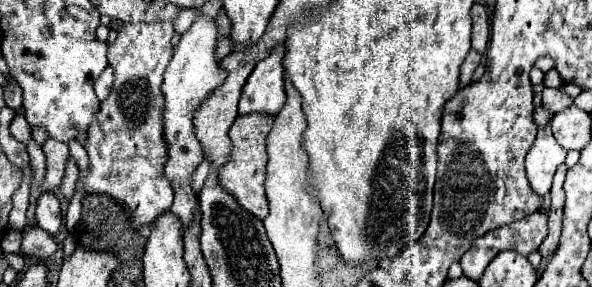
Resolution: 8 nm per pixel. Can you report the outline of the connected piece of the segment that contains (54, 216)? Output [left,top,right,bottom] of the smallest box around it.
[36,192,62,234]

